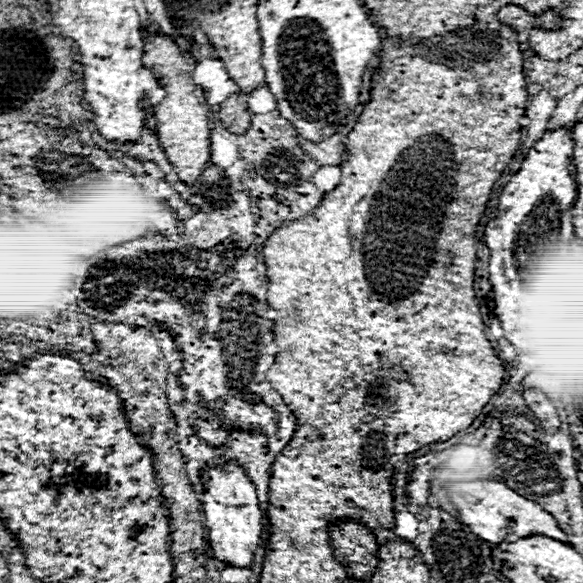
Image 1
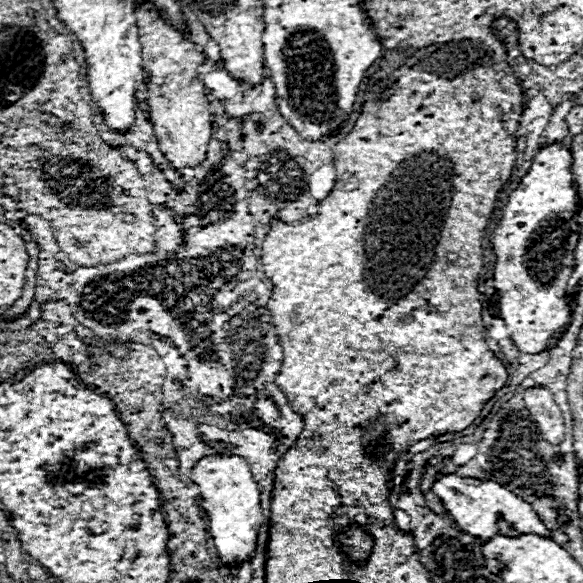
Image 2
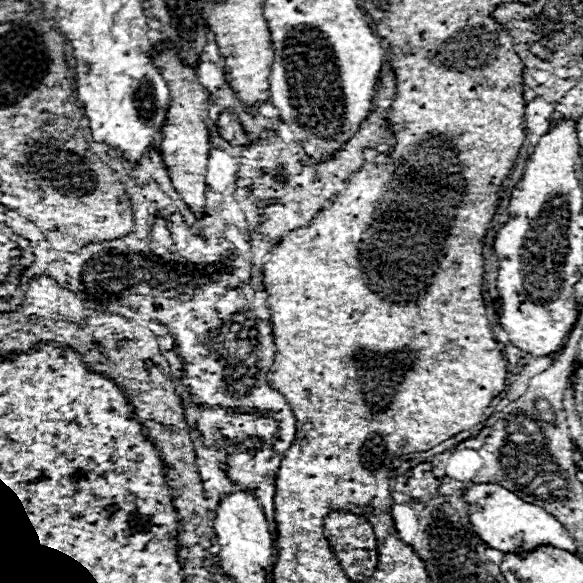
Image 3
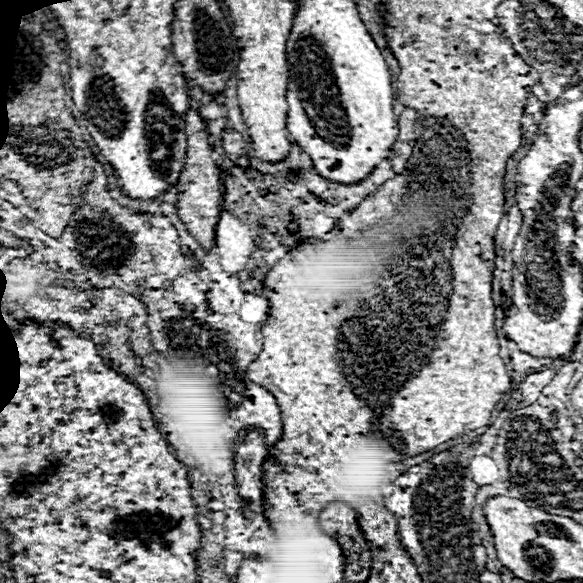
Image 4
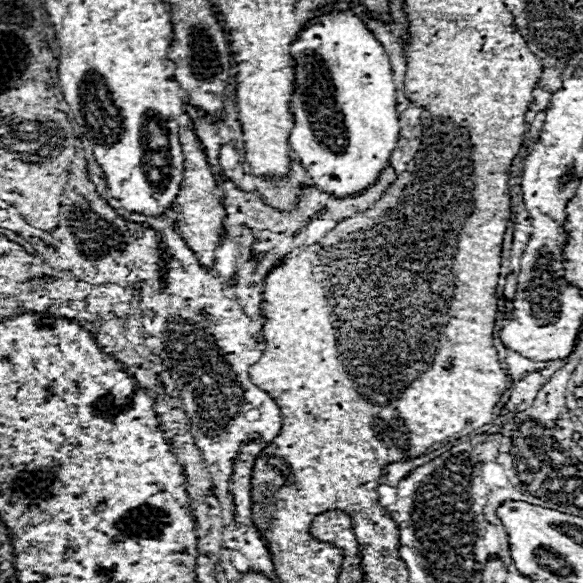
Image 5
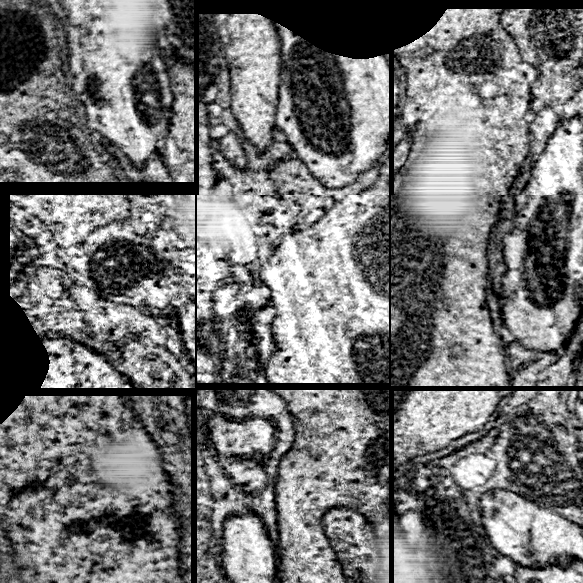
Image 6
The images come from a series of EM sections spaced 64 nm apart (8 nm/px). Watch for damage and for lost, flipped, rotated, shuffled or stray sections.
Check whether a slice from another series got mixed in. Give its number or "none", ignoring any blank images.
none

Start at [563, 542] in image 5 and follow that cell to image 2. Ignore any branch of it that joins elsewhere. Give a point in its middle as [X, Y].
[482, 509]

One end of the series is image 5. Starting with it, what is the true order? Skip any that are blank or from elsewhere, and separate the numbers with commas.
5, 4, 6, 3, 1, 2

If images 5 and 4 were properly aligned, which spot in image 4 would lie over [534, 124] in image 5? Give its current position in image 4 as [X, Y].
[530, 127]

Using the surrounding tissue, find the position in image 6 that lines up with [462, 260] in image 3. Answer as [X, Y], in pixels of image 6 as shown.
[464, 256]

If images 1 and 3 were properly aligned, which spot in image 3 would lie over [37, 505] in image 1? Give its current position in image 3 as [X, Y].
[31, 492]

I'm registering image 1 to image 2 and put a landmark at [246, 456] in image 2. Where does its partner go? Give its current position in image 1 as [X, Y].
[240, 450]

